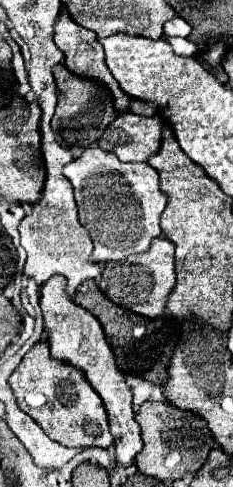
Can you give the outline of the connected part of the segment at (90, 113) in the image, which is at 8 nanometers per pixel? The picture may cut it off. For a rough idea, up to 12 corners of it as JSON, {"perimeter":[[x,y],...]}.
{"perimeter":[[53,69],[61,147],[91,147],[117,117],[111,93]]}

